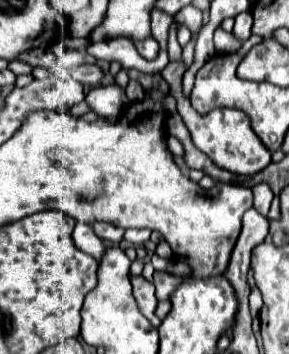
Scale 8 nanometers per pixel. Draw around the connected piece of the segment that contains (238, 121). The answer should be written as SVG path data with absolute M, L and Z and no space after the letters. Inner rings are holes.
M182 59L172 61L166 65L166 69L162 71L164 81L170 85L170 95L176 99L178 103L178 113L182 115L186 127L192 133L194 145L198 145L198 149L202 149L218 167L232 171L232 173L240 173L240 175L254 175L258 171L262 171L270 161L270 151L262 145L260 137L254 133L252 125L250 125L250 117L246 117L246 113L240 113L238 109L214 109L206 115L200 115L188 101L188 97L182 93L182 75L186 71L186 65Z

